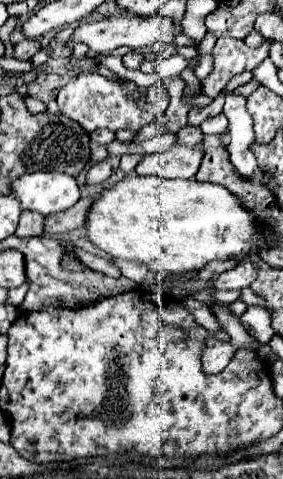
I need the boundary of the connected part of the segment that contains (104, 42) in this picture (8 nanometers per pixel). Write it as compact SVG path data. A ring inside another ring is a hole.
M110 16L98 22L84 22L80 24L72 38L66 42L68 48L74 48L76 44L86 44L90 46L90 50L94 50L96 54L108 54L116 48L128 46L128 48L146 48L152 44L170 44L174 40L176 34L180 34L180 26L174 26L174 22L166 16L152 16L152 18L136 18L136 16Z

